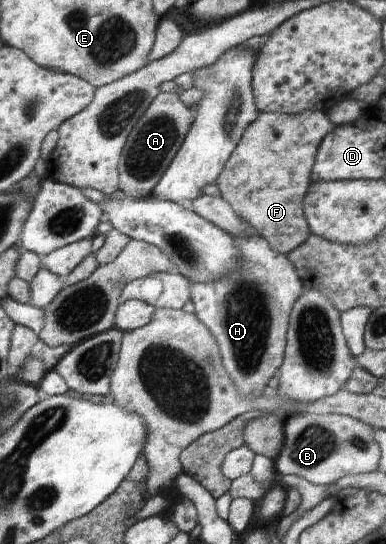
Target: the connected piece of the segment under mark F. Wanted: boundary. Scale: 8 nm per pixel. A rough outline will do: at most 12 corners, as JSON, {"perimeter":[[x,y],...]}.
{"perimeter":[[319,110],[261,112],[216,185],[288,254],[302,201],[336,126]]}

